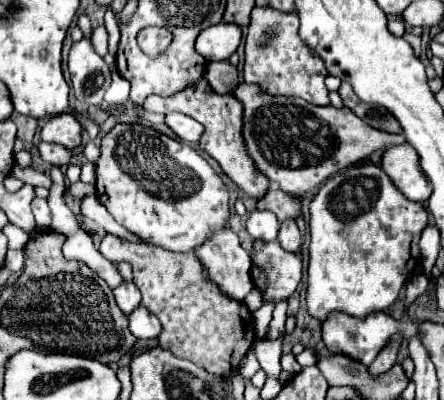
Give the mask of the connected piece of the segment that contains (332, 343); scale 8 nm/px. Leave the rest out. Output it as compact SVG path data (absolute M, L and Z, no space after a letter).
M332 313L322 323L322 339L324 339L328 351L346 355L350 359L358 359L364 365L370 365L376 359L376 355L380 353L380 349L388 343L388 339L398 331L404 333L404 337L412 337L416 327L412 321L396 321L386 313L372 313L366 319L356 319L346 313Z

